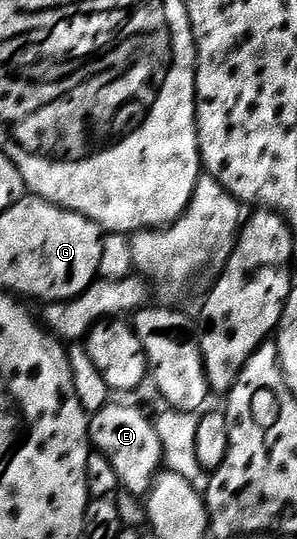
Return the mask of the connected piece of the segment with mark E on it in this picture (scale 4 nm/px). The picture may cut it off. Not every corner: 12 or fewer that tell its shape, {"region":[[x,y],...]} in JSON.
{"region":[[131,406],[89,418],[120,487],[146,496],[164,465],[155,422]]}

